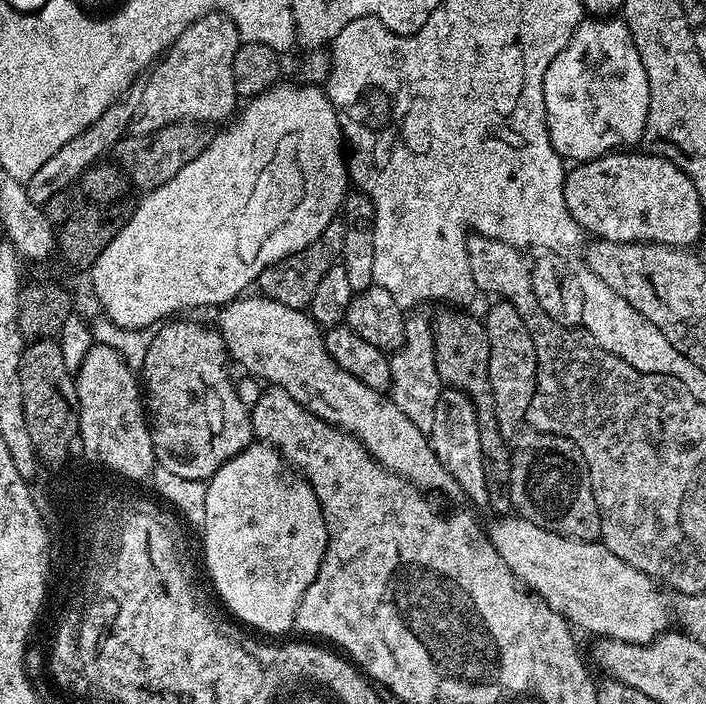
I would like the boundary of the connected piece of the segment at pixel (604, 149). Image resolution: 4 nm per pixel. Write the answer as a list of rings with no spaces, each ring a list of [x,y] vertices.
[[[584,18],[574,30],[572,40],[550,62],[544,79],[546,126],[550,142],[559,156],[568,162],[597,160],[609,152],[627,149],[641,143],[646,114],[650,106],[650,82],[638,58],[638,46],[620,18]]]

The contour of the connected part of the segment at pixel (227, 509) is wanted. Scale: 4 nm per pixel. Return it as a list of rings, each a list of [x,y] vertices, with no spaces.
[[[253,442],[243,448],[206,483],[206,522],[202,529],[204,564],[216,587],[215,595],[219,603],[241,625],[257,633],[293,631],[298,606],[310,582],[318,578],[318,570],[328,545],[322,506],[314,490],[276,449],[263,442]]]

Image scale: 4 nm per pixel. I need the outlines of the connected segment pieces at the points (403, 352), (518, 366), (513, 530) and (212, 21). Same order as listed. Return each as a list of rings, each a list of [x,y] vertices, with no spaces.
[[[416,312],[404,321],[404,344],[397,348],[390,356],[390,378],[392,386],[390,398],[422,430],[425,434],[431,433],[434,426],[434,410],[440,401],[442,381],[436,365],[436,340],[432,336],[431,319],[427,320],[422,313]]]
[[[497,299],[482,316],[484,329],[490,342],[490,366],[488,367],[487,391],[494,398],[494,414],[498,430],[511,442],[525,427],[530,402],[536,393],[536,351],[526,330],[524,319],[509,300]]]
[[[515,514],[494,521],[487,539],[521,585],[541,596],[573,629],[631,644],[648,644],[669,631],[670,606],[656,590],[657,583],[610,554],[603,542],[571,540]]]
[[[208,12],[194,21],[147,73],[148,81],[140,88],[138,110],[132,115],[131,135],[145,136],[183,120],[195,120],[205,126],[212,126],[215,120],[227,121],[238,108],[234,90],[234,54],[238,54],[241,43],[235,22],[222,12]]]

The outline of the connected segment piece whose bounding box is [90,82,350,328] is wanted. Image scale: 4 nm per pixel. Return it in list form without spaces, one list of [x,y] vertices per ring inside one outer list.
[[[277,82],[273,88],[268,88],[262,94],[251,97],[248,104],[239,109],[238,115],[227,125],[225,132],[216,132],[212,140],[194,158],[194,162],[182,166],[166,186],[158,186],[154,191],[143,197],[140,205],[135,205],[132,217],[118,230],[118,234],[98,254],[95,264],[90,269],[92,275],[92,288],[96,291],[96,300],[101,304],[103,315],[114,321],[120,327],[126,328],[151,328],[175,317],[184,314],[187,308],[212,308],[231,304],[233,300],[243,297],[255,285],[256,279],[274,262],[286,258],[290,254],[298,254],[310,242],[314,242],[330,226],[330,222],[337,219],[340,207],[344,204],[344,195],[350,189],[350,168],[346,163],[346,144],[342,139],[338,114],[334,106],[328,101],[327,91],[323,87],[313,86],[308,82],[300,84],[284,84]]]

